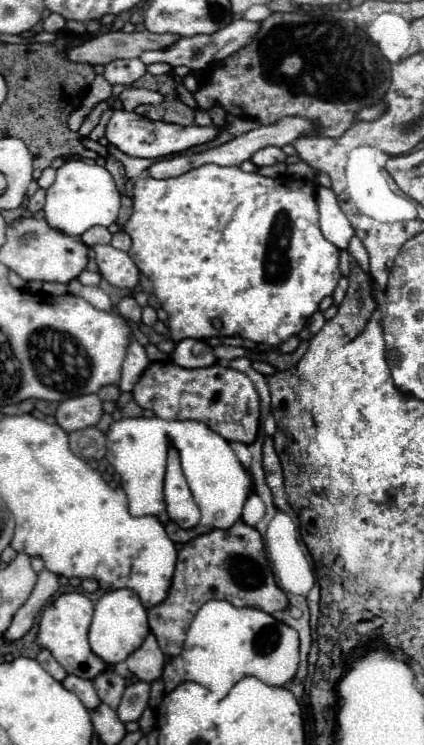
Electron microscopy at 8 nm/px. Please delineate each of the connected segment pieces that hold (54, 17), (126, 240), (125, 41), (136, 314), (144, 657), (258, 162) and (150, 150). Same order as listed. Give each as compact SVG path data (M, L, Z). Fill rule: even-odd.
M52 13L50 17L46 17L46 19L42 21L42 29L48 31L48 33L58 33L58 31L64 29L64 25L66 25L66 19L60 17L58 13Z
M122 229L118 231L118 233L114 233L112 235L112 247L116 247L116 249L120 249L120 251L128 251L130 249L130 243L132 243L132 239L128 237L128 233L124 233Z
M108 31L84 41L82 45L66 49L66 57L76 63L106 65L114 59L140 57L140 53L148 49L164 49L174 41L178 41L176 35L156 35L150 31Z
M122 297L120 303L116 305L118 313L126 319L130 319L132 323L140 323L140 305L134 301L134 297Z
M148 635L140 649L136 649L128 659L126 659L128 669L146 683L152 683L162 677L162 669L166 665L164 653L160 653L160 647L156 645L156 637Z
M264 147L264 149L256 151L250 161L252 161L256 167L262 167L262 165L282 163L284 159L286 159L286 155L284 155L284 151L282 151L280 147Z
M116 109L106 127L108 143L112 143L114 147L118 147L122 153L126 153L130 157L148 157L148 159L158 159L158 157L186 151L194 145L214 139L216 135L218 135L218 129L214 129L214 127L198 127L198 125L180 127L180 125L164 123L164 121L150 121L146 117L140 117L136 113L124 111L124 109Z

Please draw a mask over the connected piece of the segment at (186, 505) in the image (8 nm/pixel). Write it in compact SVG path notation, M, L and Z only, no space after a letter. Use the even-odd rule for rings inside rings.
M168 438L168 471L164 479L164 495L166 495L166 511L170 521L180 523L184 529L192 529L200 521L200 509L190 493L190 487L184 479L180 467L180 455L172 441Z

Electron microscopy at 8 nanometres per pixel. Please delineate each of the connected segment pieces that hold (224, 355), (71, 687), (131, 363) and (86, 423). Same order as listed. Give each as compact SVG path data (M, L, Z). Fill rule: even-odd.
M220 345L220 347L216 347L214 349L214 355L222 361L222 359L226 359L226 361L232 361L232 359L236 359L236 357L246 357L248 355L248 351L244 349L244 347L230 347L230 345Z
M68 675L68 677L62 681L62 685L64 685L68 691L76 693L88 711L96 709L96 707L102 703L100 697L98 697L98 693L96 693L96 689L94 689L94 685L92 685L92 681L88 681L88 679L80 679L80 677L76 677L76 675Z
M132 339L132 343L130 343L130 347L128 347L126 361L124 361L124 365L122 365L122 379L120 379L120 383L118 383L118 387L120 387L122 393L132 391L134 383L138 381L140 373L148 367L148 363L150 363L150 361L148 361L148 357L146 357L144 347L142 347L138 341Z
M80 395L66 399L56 409L56 423L66 431L86 429L96 425L103 414L103 402L98 403L98 395Z

